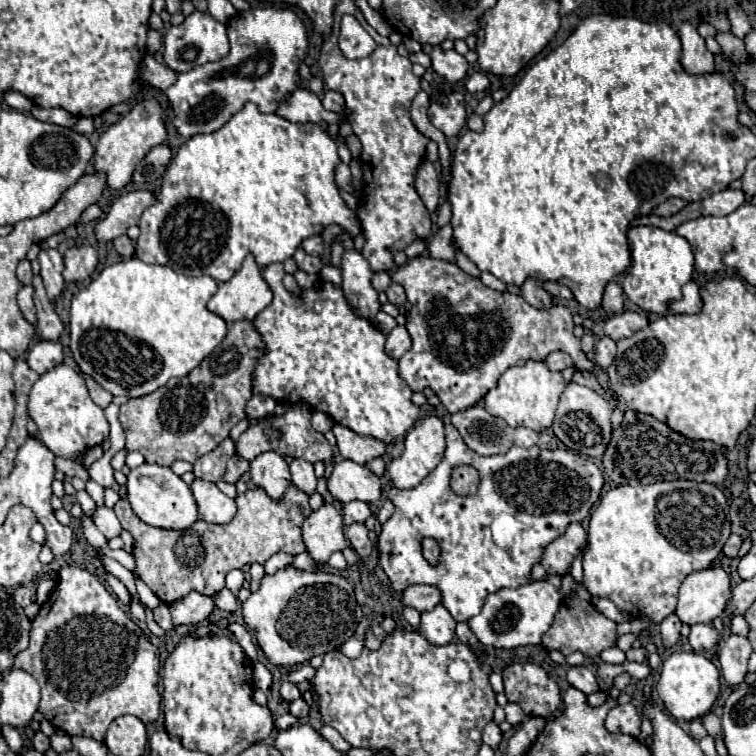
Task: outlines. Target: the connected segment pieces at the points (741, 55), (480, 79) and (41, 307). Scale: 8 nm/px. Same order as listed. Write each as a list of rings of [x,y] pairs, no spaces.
[[[719,32],[715,38],[717,38],[717,42],[721,44],[723,54],[725,54],[733,64],[743,64],[743,62],[749,62],[749,60],[751,60],[741,38],[737,38],[737,36],[733,36],[733,34],[725,34],[725,32]]]
[[[475,72],[475,74],[471,74],[469,80],[467,80],[467,90],[469,90],[469,92],[487,90],[487,86],[489,86],[489,78],[487,78],[485,72]]]
[[[39,276],[33,278],[33,286],[35,286],[35,306],[37,306],[37,330],[39,330],[39,336],[41,336],[41,340],[43,338],[59,338],[63,334],[63,322],[57,316],[57,312],[53,310]]]

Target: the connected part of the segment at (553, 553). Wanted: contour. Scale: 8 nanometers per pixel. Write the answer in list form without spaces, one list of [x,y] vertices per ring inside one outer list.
[[[571,524],[563,536],[547,546],[541,558],[541,566],[549,574],[565,576],[571,568],[571,562],[581,556],[587,548],[587,530],[581,524]]]

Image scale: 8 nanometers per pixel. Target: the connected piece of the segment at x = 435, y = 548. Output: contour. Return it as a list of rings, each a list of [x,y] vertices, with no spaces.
[[[425,538],[422,541],[423,556],[427,562],[435,566],[440,560],[440,548],[436,541],[432,538]]]

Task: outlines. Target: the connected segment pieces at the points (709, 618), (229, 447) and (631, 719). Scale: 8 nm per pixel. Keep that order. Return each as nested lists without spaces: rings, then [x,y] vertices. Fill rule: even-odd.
[[[721,566],[691,572],[679,588],[675,614],[683,624],[711,624],[723,614],[731,598],[729,574]]]
[[[225,438],[213,452],[201,456],[195,462],[193,474],[201,480],[209,480],[209,482],[219,482],[225,474],[225,466],[229,462],[229,458],[235,454],[235,442],[231,438]]]
[[[619,704],[619,706],[615,706],[607,714],[605,726],[607,726],[609,732],[623,732],[623,734],[639,738],[641,716],[637,712],[637,706],[635,704]]]

